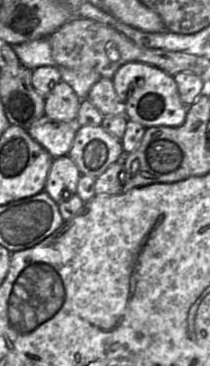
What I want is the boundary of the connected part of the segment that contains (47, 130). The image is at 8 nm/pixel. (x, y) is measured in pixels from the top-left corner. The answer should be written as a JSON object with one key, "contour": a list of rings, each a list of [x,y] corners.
{"contour":[[[44,115],[27,129],[28,134],[53,158],[68,155],[77,131],[75,122],[57,121]]]}

